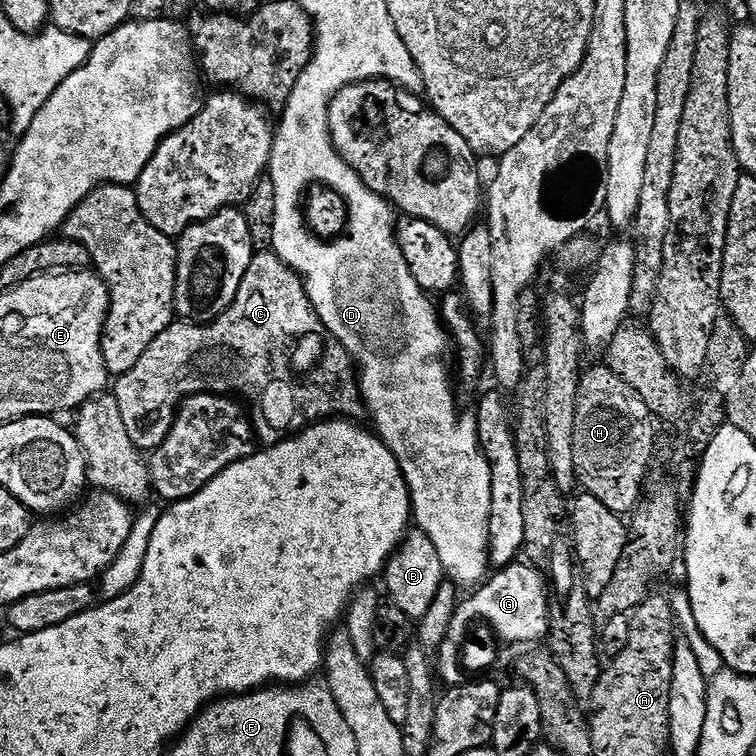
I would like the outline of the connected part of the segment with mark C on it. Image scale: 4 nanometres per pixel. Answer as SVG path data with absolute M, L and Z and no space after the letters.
M260 250L253 255L234 302L217 320L209 324L174 322L162 330L154 342L150 342L146 354L138 358L138 366L115 377L114 388L115 384L114 395L118 411L122 414L122 423L126 426L126 434L130 436L130 442L134 442L134 446L144 454L151 454L160 447L172 429L170 413L179 408L181 400L186 396L196 396L199 392L241 392L248 399L246 411L255 435L264 446L279 444L282 434L299 429L309 422L356 418L352 416L362 412L358 373L351 356L337 340L326 335L323 322L316 316L316 311L304 293L303 280L271 250Z

